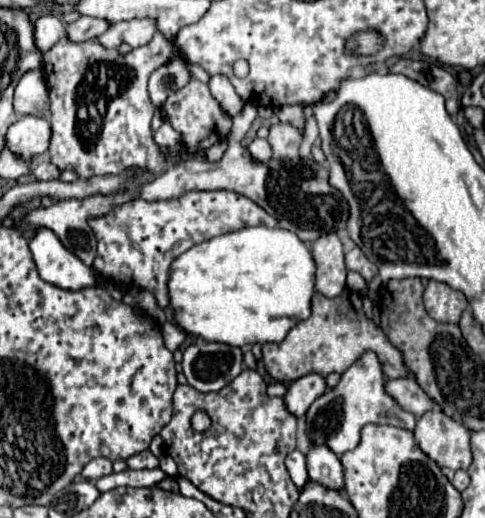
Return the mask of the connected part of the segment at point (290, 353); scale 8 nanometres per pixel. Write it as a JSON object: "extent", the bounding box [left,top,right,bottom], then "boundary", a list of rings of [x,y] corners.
{"extent":[263,288,409,384],"boundary":[[[345,288],[335,298],[325,298],[323,294],[315,292],[311,298],[311,316],[303,322],[297,322],[283,342],[263,344],[263,364],[277,382],[289,384],[309,372],[317,372],[321,376],[331,372],[343,374],[355,360],[363,356],[363,352],[369,350],[377,354],[387,378],[409,376],[405,364],[401,362],[401,352],[385,338],[383,330],[365,316],[361,296]]]}

